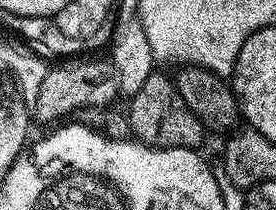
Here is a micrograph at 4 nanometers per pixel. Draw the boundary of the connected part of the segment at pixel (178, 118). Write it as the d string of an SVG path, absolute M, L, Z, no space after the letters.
M155 73L147 77L147 81L139 85L139 89L128 102L129 129L134 140L143 142L148 147L200 148L207 128L199 121L199 117L195 117L195 113L191 113L191 109L187 109L187 101L179 97L177 86L168 74Z

